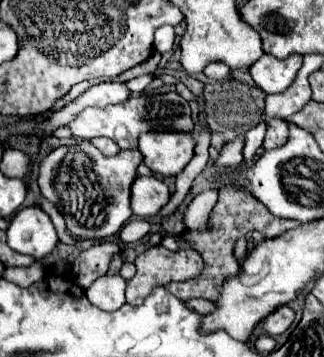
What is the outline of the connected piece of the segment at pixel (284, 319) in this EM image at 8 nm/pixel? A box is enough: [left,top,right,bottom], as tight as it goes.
[262,306,294,336]

